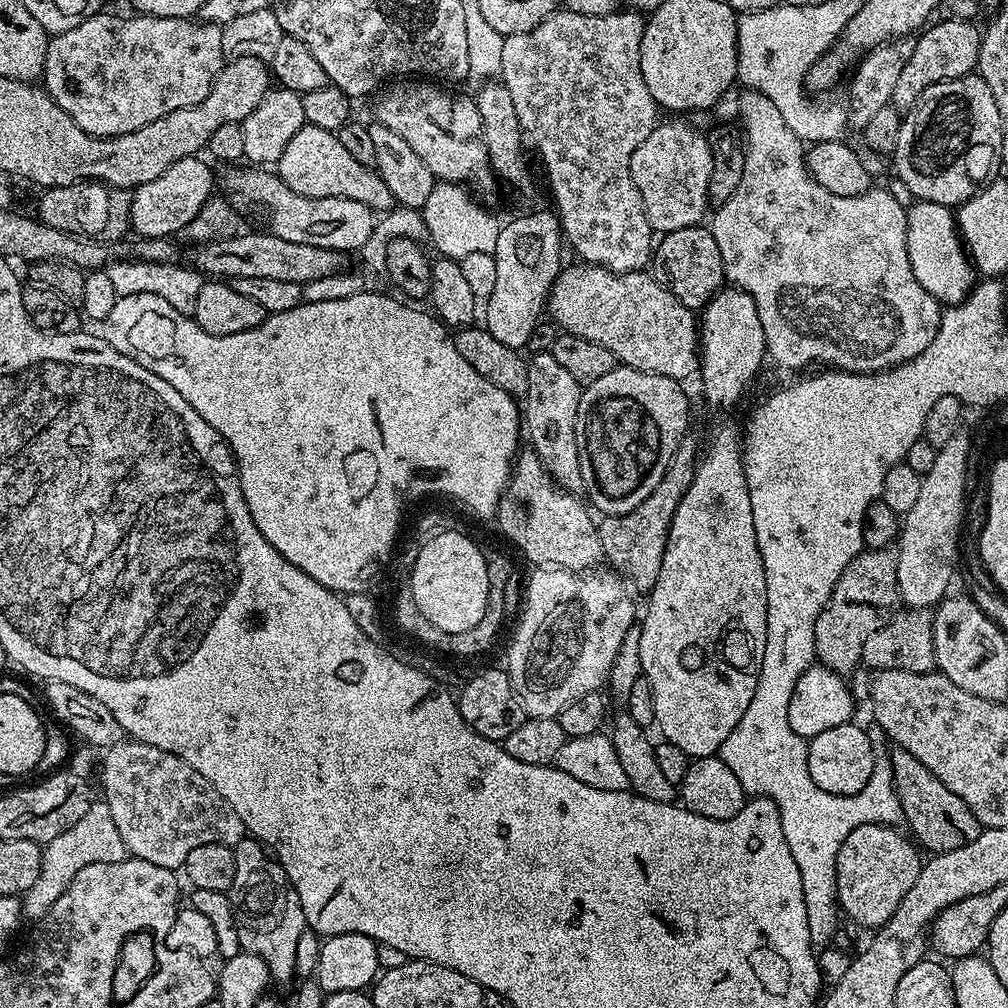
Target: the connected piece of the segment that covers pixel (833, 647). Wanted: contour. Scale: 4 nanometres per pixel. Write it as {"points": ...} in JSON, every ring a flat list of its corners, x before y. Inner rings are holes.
{"points":[[892,548,859,552,838,578,822,614,818,614,818,622,814,622,816,660,841,674,857,671,862,664,862,646,866,646,866,638,882,630,901,604,896,552]]}

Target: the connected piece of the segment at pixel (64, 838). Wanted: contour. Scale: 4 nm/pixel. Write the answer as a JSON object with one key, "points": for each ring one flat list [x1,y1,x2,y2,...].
{"points":[[94,802,70,830,58,834,58,838,48,841,43,845,44,857,42,858,42,870,38,870,38,882,30,886,22,897,22,912,29,921,35,922,41,920,50,906,74,882,74,874,82,870,82,866,90,866,94,862,122,862,129,859,130,853,126,845,122,842,122,834,118,834,118,826,114,826,114,818,110,814,108,805,103,802]]}

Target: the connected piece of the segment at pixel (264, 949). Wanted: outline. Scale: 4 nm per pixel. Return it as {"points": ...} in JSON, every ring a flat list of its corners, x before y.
{"points":[[245,838,235,845,234,851,236,865,230,899,236,915,238,942,243,951,258,954,266,962,273,981,288,980,297,975,298,938,306,931,302,902,286,870,259,840]]}

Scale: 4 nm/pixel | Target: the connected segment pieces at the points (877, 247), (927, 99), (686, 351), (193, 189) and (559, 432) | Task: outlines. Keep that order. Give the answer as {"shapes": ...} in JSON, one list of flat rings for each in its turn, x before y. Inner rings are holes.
{"shapes":[[[751,90,741,91,740,96,740,124,742,129,742,139,744,142,744,153,746,154,746,170,742,170,742,182,738,182,738,190,734,190,734,194,730,194,730,198,726,202,722,202,711,213,712,224,710,230,714,234,714,242,718,242,718,250,722,253,722,262,724,263,724,274,727,283,733,288,739,288,741,292,750,294,750,298,754,300,754,310,758,310,758,322,762,322,762,334,766,334,766,346,768,347,767,355,776,364,781,364,784,368,804,368,807,364,824,364,820,366,831,366,833,369,842,372,855,372,857,374,871,374,874,372,882,372,891,370,898,364,907,364,909,360,913,360,918,354,922,354,922,350,926,350,926,346,930,346,930,342,934,342,934,334,938,334,938,326,940,325,940,313,942,305,940,301,931,296,922,286,922,282,918,282,918,278,914,278,914,270,910,266,910,254,908,253,908,213,905,205,900,205,900,200,892,192,887,192,884,188,873,186,868,189,866,194,855,196,854,198,846,198,838,194,830,194,830,190,825,190,822,186,818,186,818,182,808,170,808,162,806,159,806,148,799,138,794,134,794,130,790,130,790,126,786,126,782,114,778,114,778,106,774,106,774,102,770,102,770,98,766,98,766,94,761,92,753,92]],[[969,74,943,80,924,91,916,107,900,121,898,146,894,153,896,176,917,201,959,206,989,183,999,173,996,171,1001,171,1001,146,1002,118,998,114,998,102,994,102,994,94,990,94,990,86,986,86,983,78,979,74]],[[576,262,573,268,565,267,559,278,552,284,546,305,547,315,557,329,575,336,598,342,614,354,625,368,637,368,650,374,662,374,672,380,687,381,687,376,695,377,700,366,700,330,698,316,688,308,669,288,656,281,647,271,611,272,597,264]],[[199,155,182,158,182,162,174,162,166,174,158,174,154,182,146,182,132,192,132,223,131,231,137,237,162,238,175,237,175,232,183,233,194,216,214,196,212,190,213,165]],[[551,351,535,353,528,360,528,381,522,397,522,428,526,433,526,440,530,443,531,451,538,454,538,458,551,474,553,482,565,492,579,493,584,487,582,482,582,462,578,458,578,438,576,437,576,423,578,422,578,402,582,385,574,382,574,377,558,363,558,358,552,356]]]}

